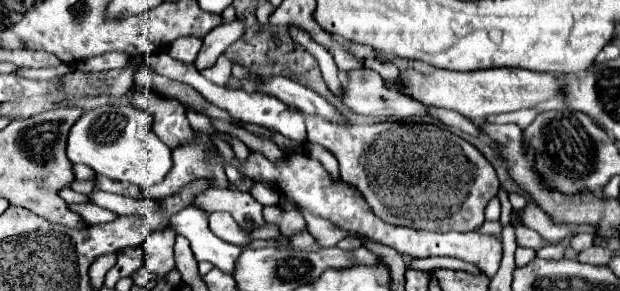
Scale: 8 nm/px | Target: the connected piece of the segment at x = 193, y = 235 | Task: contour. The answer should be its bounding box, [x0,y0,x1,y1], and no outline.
[169,208,240,274]

